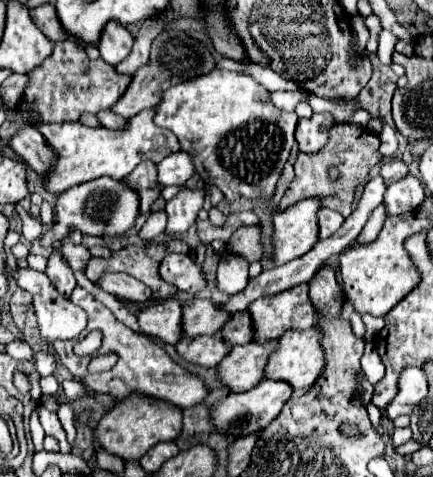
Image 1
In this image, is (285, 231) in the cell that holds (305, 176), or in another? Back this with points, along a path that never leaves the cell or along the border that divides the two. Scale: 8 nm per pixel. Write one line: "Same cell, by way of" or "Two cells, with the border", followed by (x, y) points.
Two cells, with the border (274, 211), (288, 209), (292, 204), (300, 200), (313, 197), (317, 197), (321, 201), (321, 205), (325, 207)

